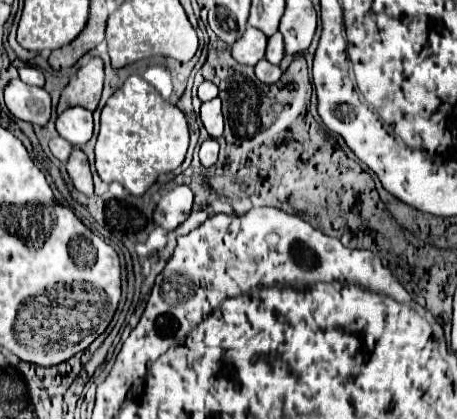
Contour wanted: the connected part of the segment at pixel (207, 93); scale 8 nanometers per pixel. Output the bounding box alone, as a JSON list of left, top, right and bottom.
[198,81,218,101]

